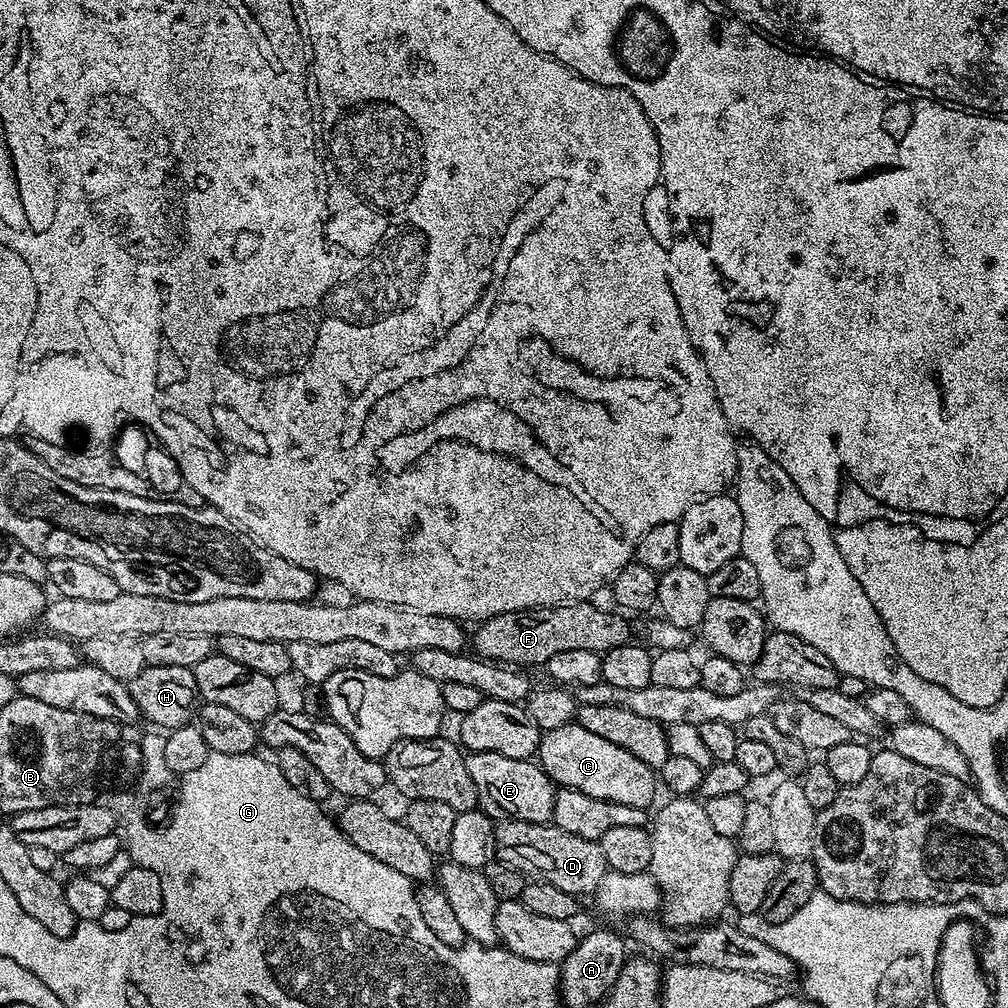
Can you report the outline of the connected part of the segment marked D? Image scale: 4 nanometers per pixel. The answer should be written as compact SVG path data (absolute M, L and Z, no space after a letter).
M507 818L496 824L495 859L577 898L583 897L583 892L595 893L598 882L609 871L597 841L578 838L578 834L570 834L554 823L535 824Z

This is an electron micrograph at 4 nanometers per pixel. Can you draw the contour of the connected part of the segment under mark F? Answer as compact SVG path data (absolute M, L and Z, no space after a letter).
M565 602L559 606L489 616L477 627L480 629L476 632L474 652L489 662L503 662L508 666L544 666L554 654L562 654L562 650L590 650L603 654L630 640L628 624L623 620L625 617L619 611L611 611L595 608L592 602Z

